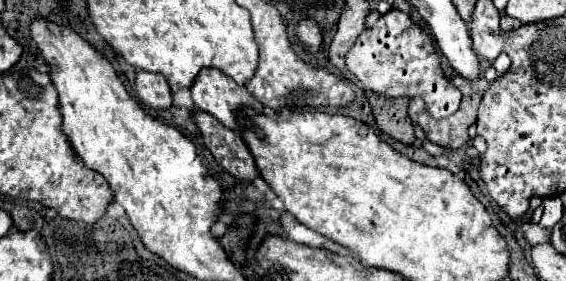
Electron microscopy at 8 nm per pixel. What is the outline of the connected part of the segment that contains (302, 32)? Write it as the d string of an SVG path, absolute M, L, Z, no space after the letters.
M301 20L297 26L297 36L311 54L317 54L323 46L323 30L313 20Z

